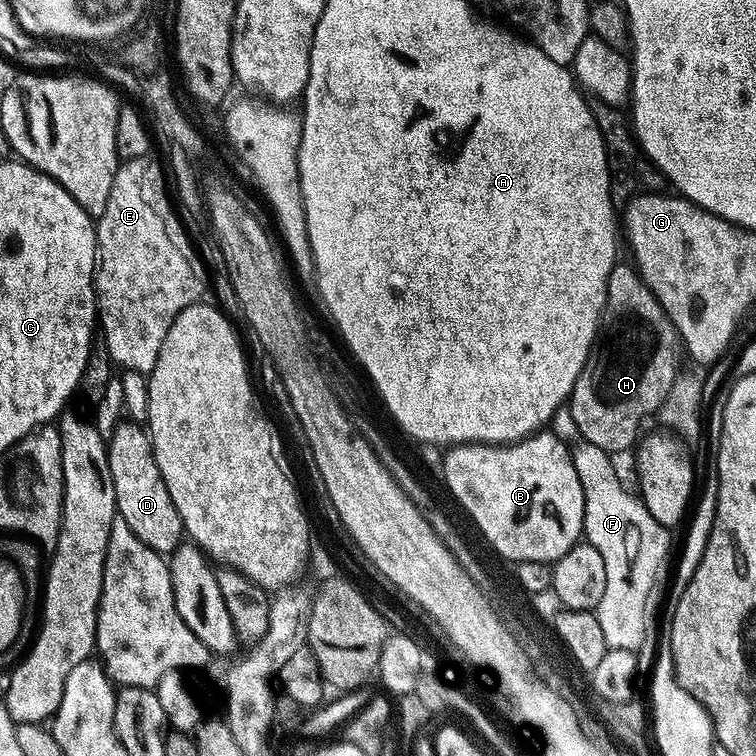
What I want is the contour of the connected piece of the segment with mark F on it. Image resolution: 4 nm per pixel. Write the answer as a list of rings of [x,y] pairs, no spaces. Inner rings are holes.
[[[583,438],[577,439],[577,444],[571,445],[574,470],[578,470],[578,482],[582,482],[584,495],[584,531],[587,543],[602,554],[602,563],[606,566],[606,590],[602,594],[602,602],[594,609],[597,620],[602,626],[603,637],[609,649],[628,650],[634,653],[641,651],[644,639],[648,636],[648,599],[656,588],[656,579],[660,576],[660,567],[668,556],[669,529],[663,528],[646,510],[643,500],[635,491],[627,492],[616,468],[612,465],[613,457],[606,450],[594,446]]]

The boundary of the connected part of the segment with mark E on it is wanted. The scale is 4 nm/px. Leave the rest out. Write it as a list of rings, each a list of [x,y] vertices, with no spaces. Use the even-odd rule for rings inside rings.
[[[149,154],[126,160],[117,167],[106,210],[95,221],[98,267],[94,283],[98,324],[102,332],[104,328],[102,342],[108,347],[113,365],[145,374],[154,370],[158,350],[162,350],[162,342],[166,342],[166,330],[173,318],[186,306],[197,303],[204,292],[203,286],[196,284],[193,293],[168,296],[172,288],[176,292],[183,290],[188,260],[168,233],[167,220],[173,201],[169,185],[168,188],[164,185],[165,165],[160,165],[154,157]],[[135,272],[148,272],[144,276],[144,288],[156,296],[128,296],[128,276]]]

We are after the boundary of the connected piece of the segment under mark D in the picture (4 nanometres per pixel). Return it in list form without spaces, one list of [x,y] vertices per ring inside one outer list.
[[[118,423],[106,440],[110,478],[114,478],[116,510],[126,526],[130,526],[130,530],[134,530],[134,534],[138,534],[138,538],[150,546],[150,550],[170,554],[185,539],[184,523],[178,510],[174,510],[174,502],[170,502],[166,482],[162,482],[158,462],[152,453],[152,437],[139,423],[127,423]]]

